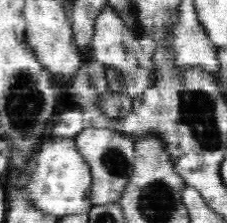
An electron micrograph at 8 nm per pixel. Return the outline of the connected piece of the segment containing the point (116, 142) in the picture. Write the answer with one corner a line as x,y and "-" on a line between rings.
88,127
74,137
79,153
90,167
92,186
89,199
92,205
119,202
133,170
136,142
121,131
105,127

